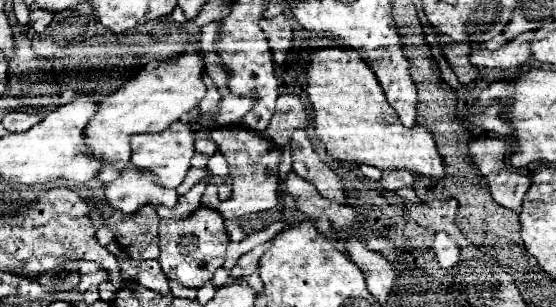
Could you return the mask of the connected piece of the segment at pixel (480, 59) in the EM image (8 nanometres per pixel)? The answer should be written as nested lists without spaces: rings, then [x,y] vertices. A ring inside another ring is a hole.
[[[534,32],[523,33],[497,50],[473,49],[470,55],[471,62],[475,66],[504,70],[519,68],[524,64],[524,61],[532,58],[530,45],[526,41],[531,41]],[[517,40],[524,43],[519,43]]]

